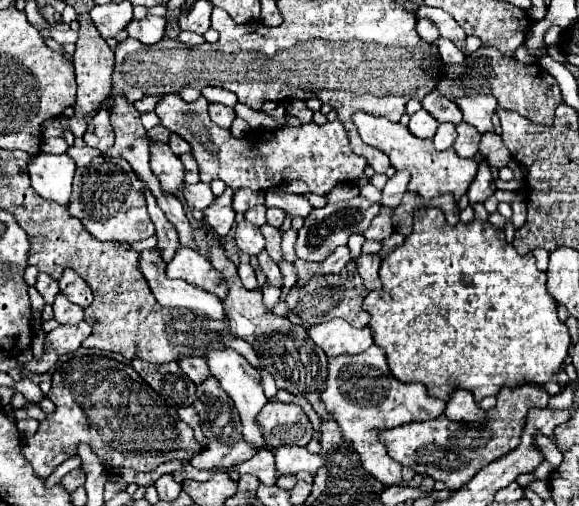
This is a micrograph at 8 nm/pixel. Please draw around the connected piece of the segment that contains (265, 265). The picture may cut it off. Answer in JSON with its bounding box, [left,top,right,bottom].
[257,250,283,286]

